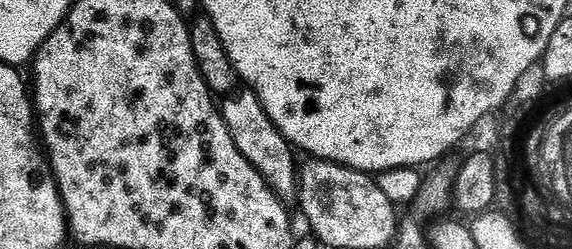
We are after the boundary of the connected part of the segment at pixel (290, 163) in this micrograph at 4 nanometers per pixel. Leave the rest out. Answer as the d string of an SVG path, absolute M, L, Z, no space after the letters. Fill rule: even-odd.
M249 89L235 90L221 100L220 110L222 112L222 120L228 125L228 133L232 133L232 141L236 141L236 149L240 149L243 157L265 177L270 190L283 201L289 201L293 195L295 198L295 152L292 150L291 143L274 128L274 122L260 105L256 93Z

